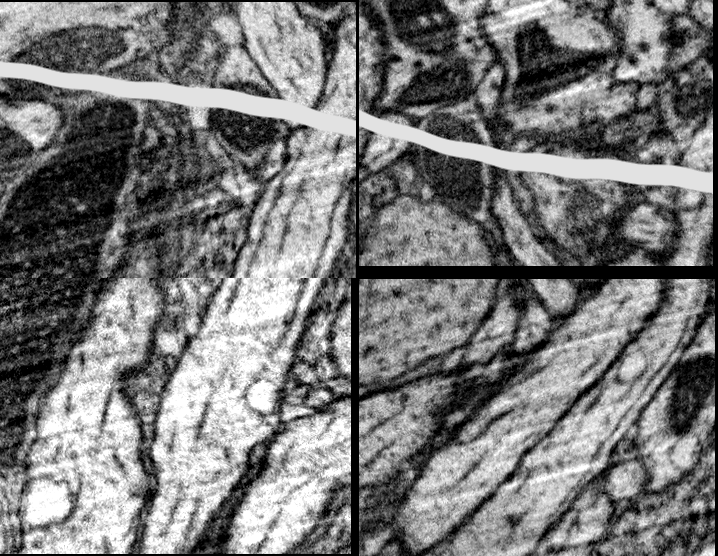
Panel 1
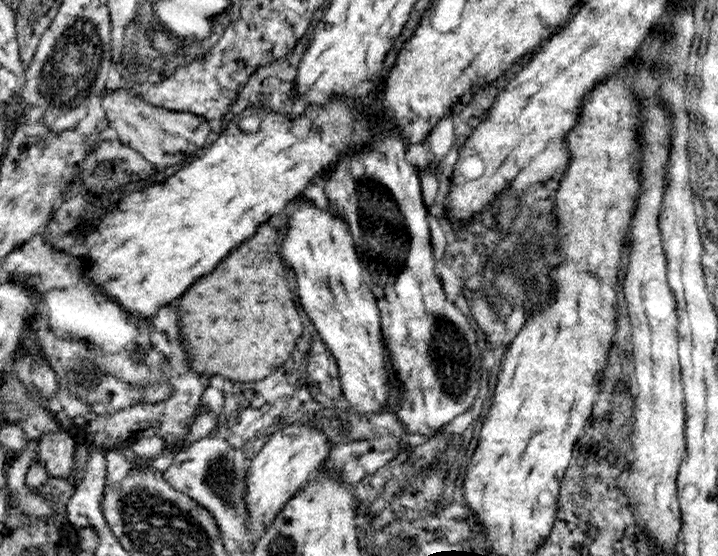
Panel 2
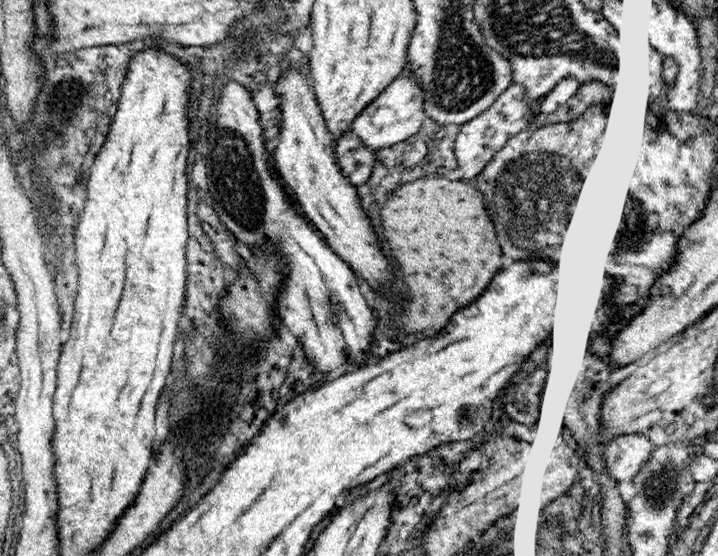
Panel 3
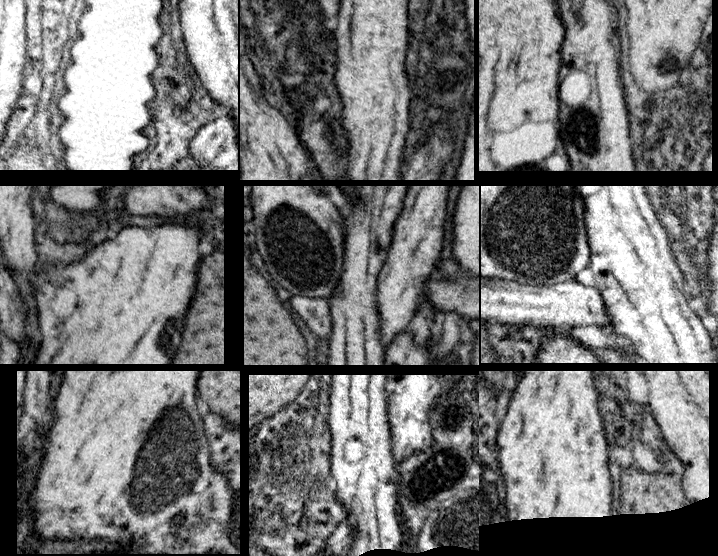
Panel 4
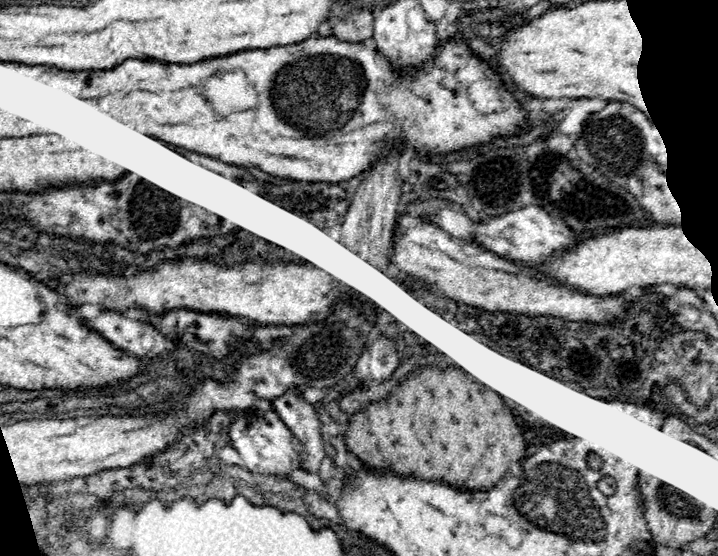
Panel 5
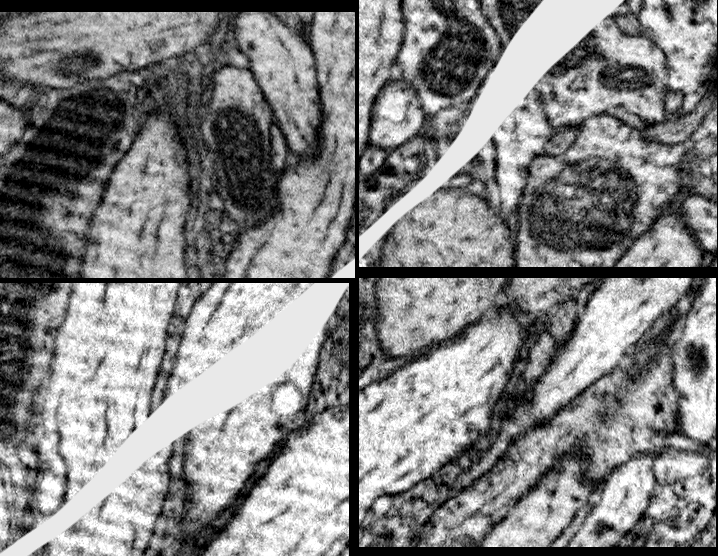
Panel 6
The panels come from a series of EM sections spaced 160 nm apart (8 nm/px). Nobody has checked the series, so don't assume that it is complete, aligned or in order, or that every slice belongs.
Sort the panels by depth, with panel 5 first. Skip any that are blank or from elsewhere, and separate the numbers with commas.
5, 4, 2, 3, 6, 1

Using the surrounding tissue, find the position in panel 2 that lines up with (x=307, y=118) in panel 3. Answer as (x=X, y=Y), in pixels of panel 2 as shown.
(x=377, y=440)

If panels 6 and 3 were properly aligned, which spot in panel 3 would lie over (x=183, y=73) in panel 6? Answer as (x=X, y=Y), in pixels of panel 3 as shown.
(x=166, y=68)

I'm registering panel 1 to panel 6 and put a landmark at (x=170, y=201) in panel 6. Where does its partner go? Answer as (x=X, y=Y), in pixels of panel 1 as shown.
(x=180, y=199)

